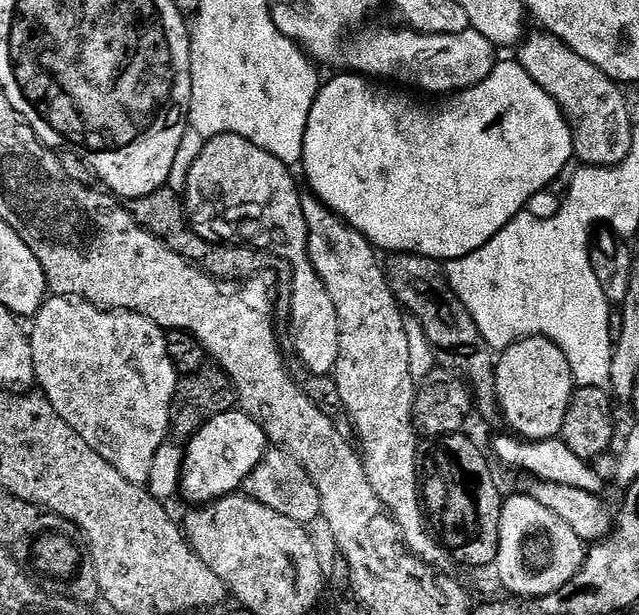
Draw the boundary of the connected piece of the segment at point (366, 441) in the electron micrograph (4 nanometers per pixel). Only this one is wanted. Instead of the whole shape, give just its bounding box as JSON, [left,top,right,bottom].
[301,195,447,566]

